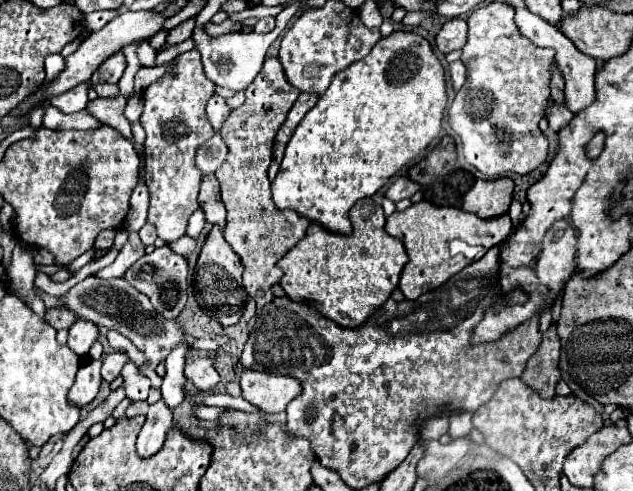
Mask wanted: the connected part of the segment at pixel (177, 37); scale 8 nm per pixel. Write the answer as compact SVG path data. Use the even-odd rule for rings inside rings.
M188 19L188 21L176 25L174 29L168 31L168 37L166 37L166 43L164 43L164 45L172 45L172 41L174 41L174 45L178 45L178 43L190 39L192 27L194 27L194 19Z

